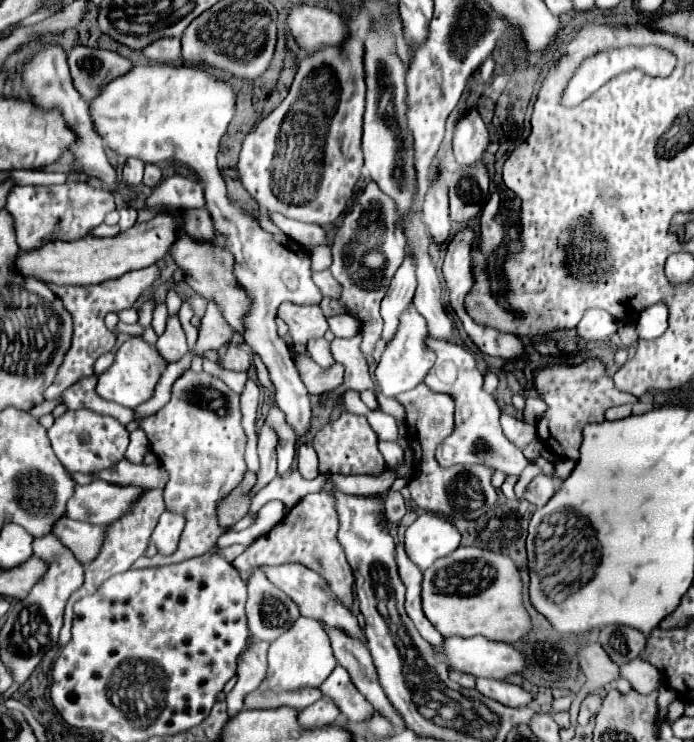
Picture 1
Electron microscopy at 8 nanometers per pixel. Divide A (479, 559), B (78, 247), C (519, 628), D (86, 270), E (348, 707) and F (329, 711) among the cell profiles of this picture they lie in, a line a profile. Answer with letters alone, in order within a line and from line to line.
A C
B D
E
F

